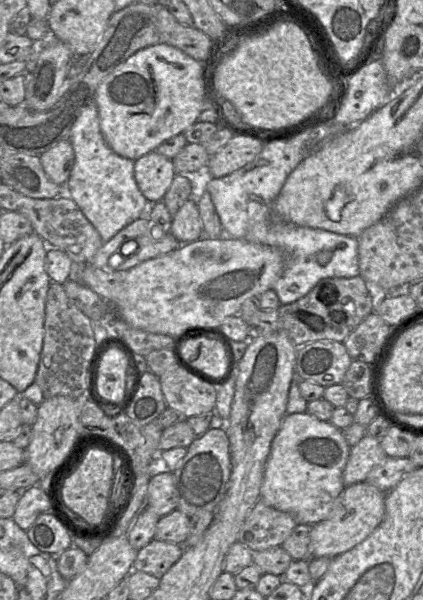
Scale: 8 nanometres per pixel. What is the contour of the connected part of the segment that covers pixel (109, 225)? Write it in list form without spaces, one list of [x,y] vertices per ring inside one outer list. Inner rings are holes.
[[[94,99],[82,108],[71,128],[69,140],[75,160],[64,192],[76,203],[105,243],[138,219],[146,206],[147,199],[139,190],[134,177],[134,161],[116,154],[105,142]]]

